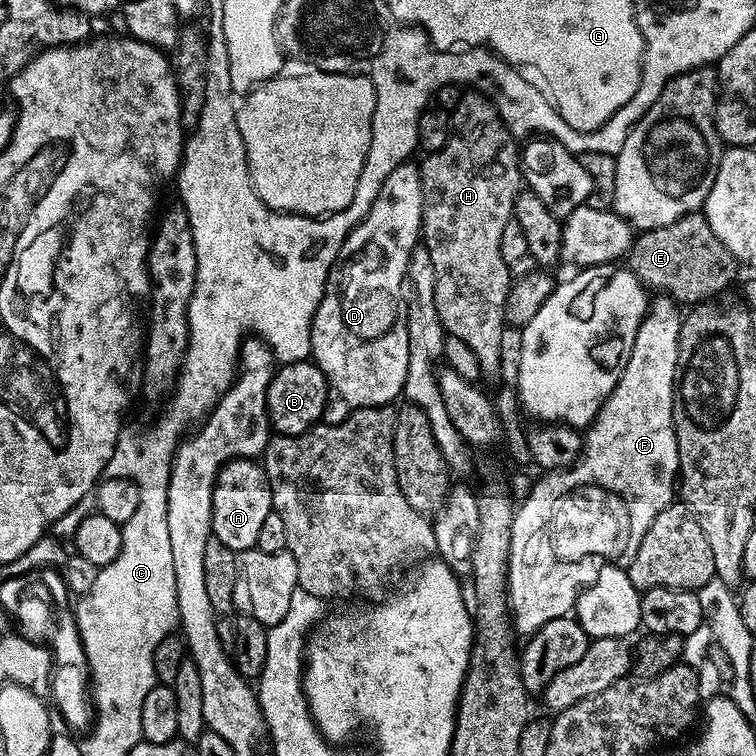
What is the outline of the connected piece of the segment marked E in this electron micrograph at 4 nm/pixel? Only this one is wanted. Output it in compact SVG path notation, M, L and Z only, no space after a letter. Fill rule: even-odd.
M691 212L678 218L678 222L670 222L670 226L640 232L632 241L626 267L638 277L645 289L670 296L677 305L695 306L715 297L712 296L715 292L731 284L738 261L726 246L722 246L722 242L718 242L714 230L710 230L708 217L700 212Z

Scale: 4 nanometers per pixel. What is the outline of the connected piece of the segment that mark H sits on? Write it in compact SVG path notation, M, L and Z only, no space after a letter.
M476 90L465 91L461 101L458 102L457 108L450 115L452 118L452 136L446 142L446 146L442 146L442 150L437 152L427 153L423 157L424 161L419 161L418 164L420 181L422 182L422 194L424 195L424 201L422 202L422 222L424 223L422 244L430 254L430 262L434 262L434 302L438 310L438 318L442 322L445 333L462 338L462 341L466 342L466 345L474 350L474 355L478 358L478 364L484 374L489 374L489 372L496 374L500 371L502 332L506 327L504 307L507 304L508 290L514 281L513 274L508 273L511 272L510 266L502 258L502 230L506 230L508 223L513 220L516 198L522 191L522 156L518 151L517 137L509 132L489 97Z

